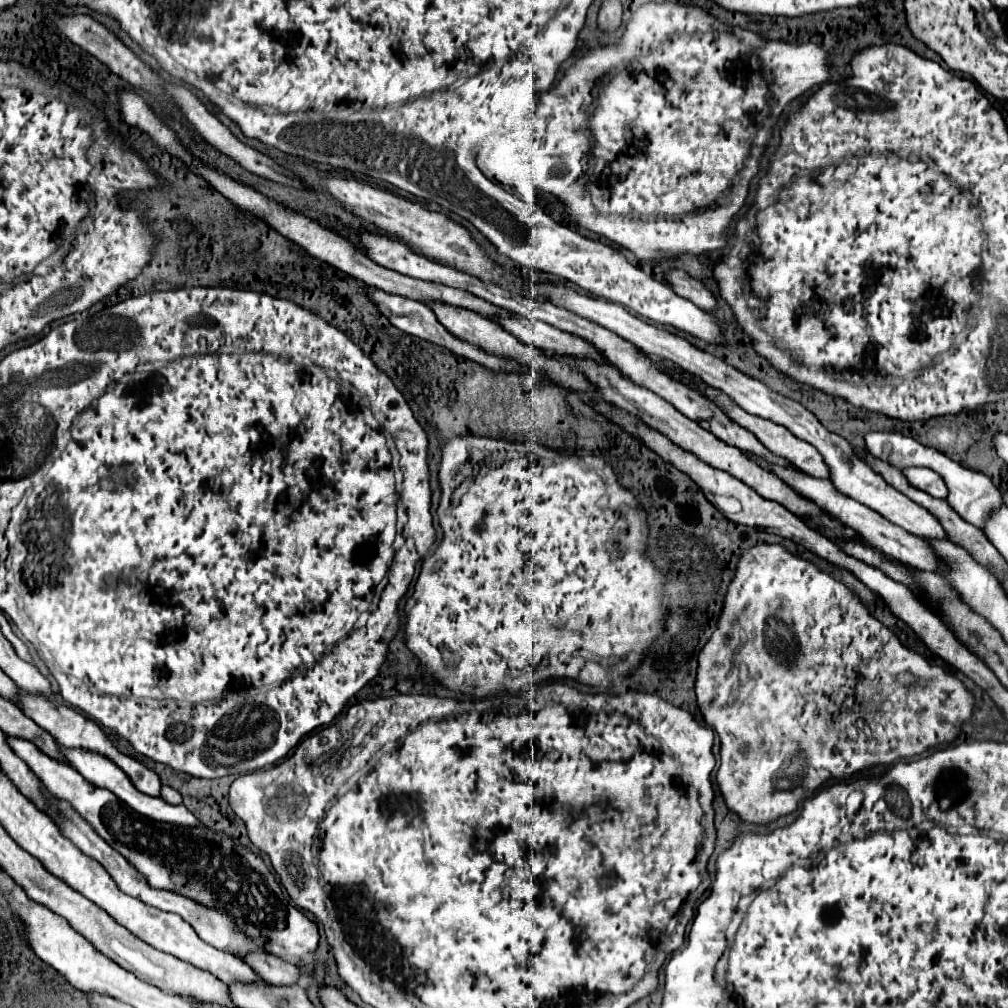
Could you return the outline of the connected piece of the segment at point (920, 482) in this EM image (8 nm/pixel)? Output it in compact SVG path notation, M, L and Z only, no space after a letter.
M907 467L907 469L903 469L903 475L917 489L921 489L933 497L939 497L939 499L947 497L945 481L935 471L927 469L927 467Z

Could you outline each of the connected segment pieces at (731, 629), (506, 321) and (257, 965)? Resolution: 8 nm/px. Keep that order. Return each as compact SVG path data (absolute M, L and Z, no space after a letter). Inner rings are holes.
M757 545L757 547L743 551L739 565L737 565L737 575L729 585L729 591L725 597L725 607L719 617L717 629L711 635L709 643L699 653L695 693L697 693L699 709L705 717L705 723L713 731L717 731L717 735L721 739L721 765L717 771L717 785L723 793L727 807L733 809L743 821L749 821L749 823L771 823L773 819L777 819L781 815L793 813L801 799L807 799L809 795L813 795L813 791L821 783L827 783L831 779L845 779L851 773L865 769L869 765L891 763L895 759L921 755L929 747L949 743L959 735L961 723L965 719L969 719L971 711L973 711L973 695L963 687L963 683L954 674L930 663L926 657L913 649L903 647L899 643L899 639L885 625L881 625L875 617L869 615L865 605L859 601L859 597L853 595L843 583L839 583L833 577L829 577L827 573L819 571L809 561L791 555L781 545ZM901 671L911 673L915 677L915 685L903 685L897 679L897 675ZM831 703L839 705L837 713L829 713Z
M513 313L511 317L497 317L495 323L499 323L505 331L511 331L519 341L527 345L535 345L543 351L547 349L553 353L565 353L575 357L593 357L599 363L607 363L607 359L593 345L587 345L587 341L583 341L581 337L559 331L549 323L519 317Z
M265 951L247 955L245 963L249 963L271 985L297 985L303 977L303 973L297 965L287 963Z

